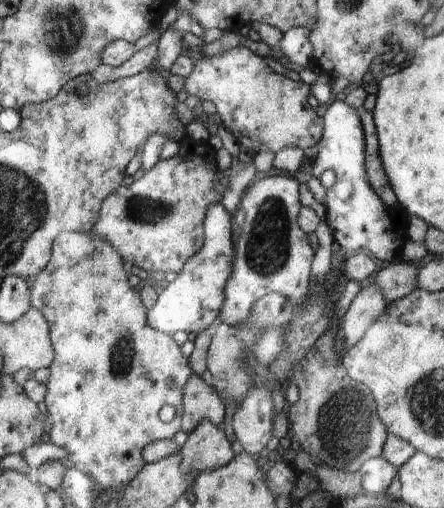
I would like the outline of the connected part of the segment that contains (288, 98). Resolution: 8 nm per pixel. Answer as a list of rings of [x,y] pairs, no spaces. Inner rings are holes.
[[[244,45],[196,60],[193,71],[185,78],[185,90],[202,102],[210,100],[216,106],[221,124],[232,132],[244,150],[260,152],[268,148],[278,152],[284,146],[306,150],[321,140],[322,117],[307,103],[311,86],[276,73],[266,65],[264,57]]]

